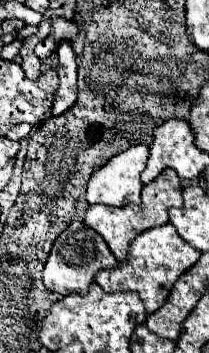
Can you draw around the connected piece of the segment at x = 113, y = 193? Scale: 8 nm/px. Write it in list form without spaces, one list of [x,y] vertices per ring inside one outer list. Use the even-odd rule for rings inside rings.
[[[137,144],[97,168],[87,184],[87,202],[109,206],[125,206],[129,202],[137,204],[143,188],[139,174],[145,170],[147,156],[149,148],[145,144]]]

